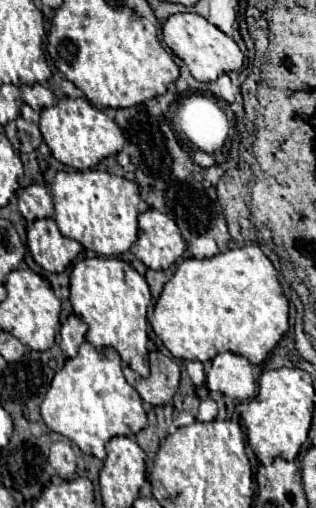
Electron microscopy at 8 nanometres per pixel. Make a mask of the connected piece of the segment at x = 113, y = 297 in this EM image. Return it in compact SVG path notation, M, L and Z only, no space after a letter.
M91 257L77 261L69 275L71 295L69 301L77 317L87 323L87 341L95 347L115 347L123 363L149 377L147 361L147 305L151 301L149 285L129 263L117 257Z

